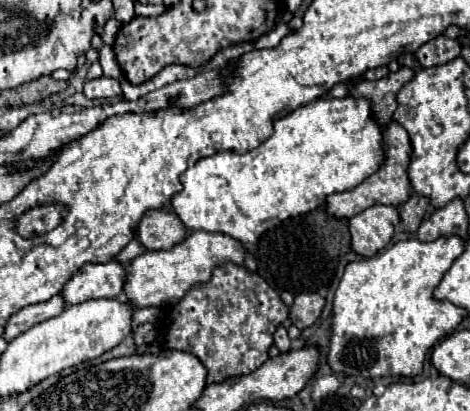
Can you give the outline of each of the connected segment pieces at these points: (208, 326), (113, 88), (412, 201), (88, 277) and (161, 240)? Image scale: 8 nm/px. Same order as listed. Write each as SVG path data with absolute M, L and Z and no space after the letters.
M225 262L213 270L209 282L195 284L167 312L165 348L197 356L207 368L207 384L225 382L251 374L269 358L273 334L287 316L289 308L257 272Z
M101 76L97 80L85 82L83 94L87 98L91 98L91 100L95 100L95 98L117 98L121 94L121 88L119 88L119 82L117 80Z
M413 194L401 208L399 208L399 216L401 216L401 224L403 224L403 232L407 234L415 234L425 212L429 210L429 200L423 196Z
M111 260L107 264L87 264L71 282L65 284L61 296L67 306L81 304L85 300L117 298L123 292L125 266Z
M147 210L135 228L135 236L145 250L167 250L179 244L185 234L187 230L169 210Z

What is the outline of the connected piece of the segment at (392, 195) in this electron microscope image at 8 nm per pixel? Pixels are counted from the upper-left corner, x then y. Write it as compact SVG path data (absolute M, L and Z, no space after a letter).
M395 120L385 126L381 148L385 152L385 158L383 158L383 166L375 174L365 178L355 188L351 188L351 190L347 190L343 194L333 194L333 196L327 198L327 212L331 216L335 216L335 218L351 218L351 216L367 210L369 206L375 206L375 204L397 206L397 204L405 202L411 196L411 184L409 184L409 178L407 178L407 164L409 164L411 144L409 144L407 132Z

